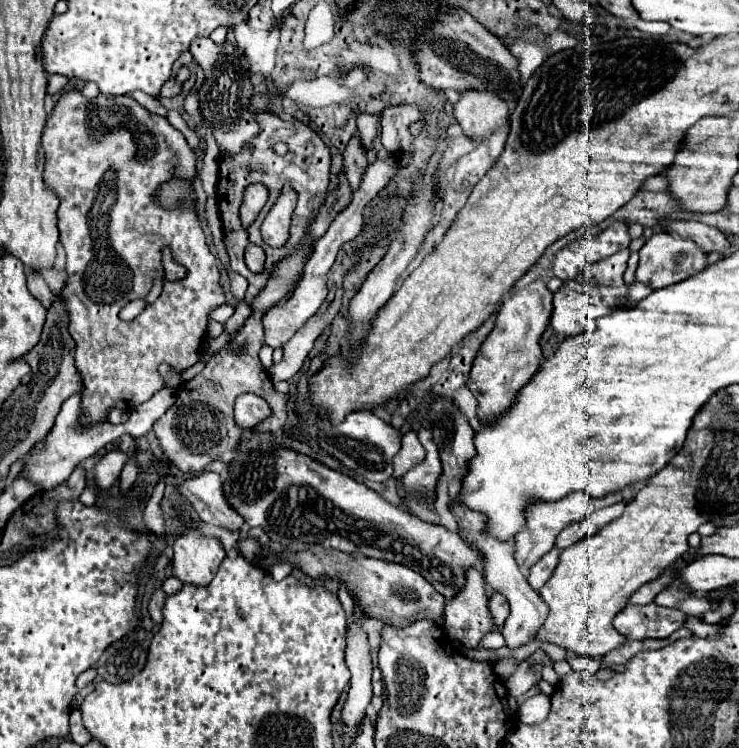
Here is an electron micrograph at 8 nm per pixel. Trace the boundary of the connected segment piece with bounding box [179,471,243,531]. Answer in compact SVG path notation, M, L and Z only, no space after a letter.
M205 471L199 477L189 477L179 483L179 491L189 499L201 521L229 531L241 531L243 517L229 505L219 473Z

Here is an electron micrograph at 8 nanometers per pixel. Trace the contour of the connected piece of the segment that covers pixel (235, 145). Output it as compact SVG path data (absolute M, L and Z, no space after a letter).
M229 39L223 45L217 45L215 41L193 41L189 47L193 59L203 69L203 83L197 93L199 99L199 111L203 121L209 125L213 139L219 145L219 153L233 157L235 153L241 153L243 149L253 147L253 139L259 133L259 125L249 111L253 85L249 79L249 63L243 59L243 53L235 43Z

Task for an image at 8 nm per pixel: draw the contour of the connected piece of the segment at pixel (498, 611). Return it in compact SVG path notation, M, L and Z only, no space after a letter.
M495 591L495 593L491 595L491 599L489 599L489 611L493 613L495 625L497 625L497 627L503 627L507 615L509 615L509 603L507 603L507 599L503 597L503 593Z

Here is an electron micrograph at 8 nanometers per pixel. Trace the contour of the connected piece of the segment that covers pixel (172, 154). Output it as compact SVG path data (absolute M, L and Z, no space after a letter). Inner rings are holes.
M71 89L61 95L53 113L49 115L41 145L45 151L43 179L51 187L61 205L57 211L59 233L67 253L67 285L61 297L67 303L71 315L69 333L75 339L75 367L83 377L83 409L85 421L103 421L107 409L121 407L133 411L145 403L159 389L163 389L163 377L157 367L169 363L177 371L185 371L199 361L199 349L205 339L209 313L225 303L225 295L219 285L219 269L215 255L209 251L205 235L201 231L199 217L193 203L185 203L179 209L163 209L151 199L155 189L173 177L179 157L195 157L181 131L177 131L167 117L149 113L129 95L103 95L91 99L91 105L101 109L87 109L87 97L81 89ZM169 247L175 263L187 269L187 275L179 281L169 281L161 263L161 249ZM153 281L163 281L163 291L155 303L147 303L143 313L133 321L121 321L119 311L135 301L145 299L153 287Z

